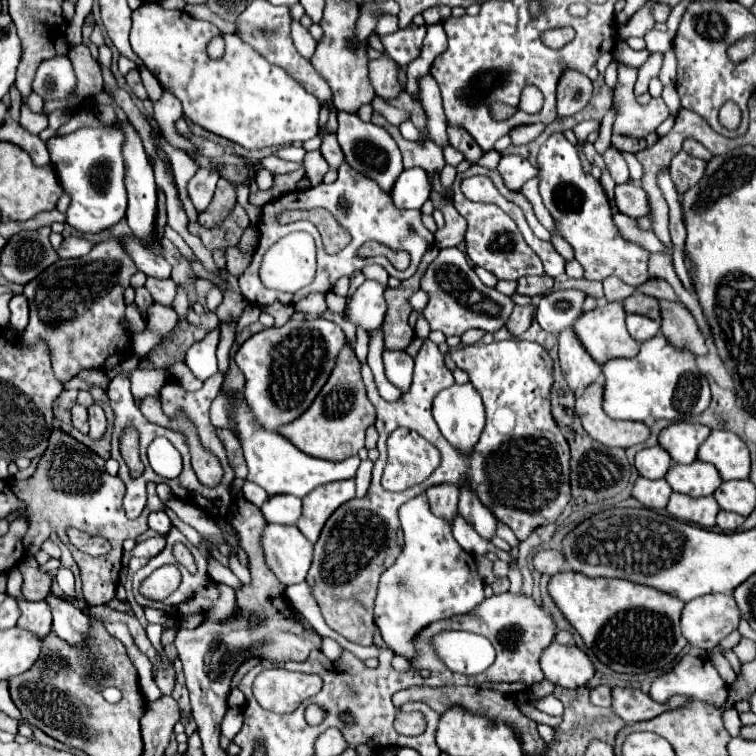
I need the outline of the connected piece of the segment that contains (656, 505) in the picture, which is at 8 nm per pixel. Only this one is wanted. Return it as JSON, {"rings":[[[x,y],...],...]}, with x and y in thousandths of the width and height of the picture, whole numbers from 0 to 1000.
{"rings":[[[849,630],[839,638],[839,646],[836,646],[836,656],[860,675],[878,675],[886,653],[889,653],[889,646],[884,643],[881,635],[857,635]]]}

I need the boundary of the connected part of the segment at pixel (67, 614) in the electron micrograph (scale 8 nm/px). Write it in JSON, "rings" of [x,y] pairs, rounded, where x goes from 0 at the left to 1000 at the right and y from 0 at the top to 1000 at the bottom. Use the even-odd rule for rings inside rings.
{"rings":[[[63,783],[58,796],[66,802],[71,825],[69,833],[87,847],[90,852],[101,852],[103,857],[111,854],[111,844],[116,839],[116,815],[87,788],[77,788],[71,783]],[[111,823],[111,828],[108,828]]]}

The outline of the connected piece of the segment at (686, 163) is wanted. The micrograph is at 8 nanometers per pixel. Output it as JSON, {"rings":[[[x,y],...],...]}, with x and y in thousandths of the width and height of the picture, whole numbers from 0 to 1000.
{"rings":[[[899,198],[889,217],[886,217],[886,235],[894,246],[894,251],[899,257],[905,257],[907,251],[913,251],[918,243],[923,243],[923,238],[931,233],[931,225],[934,225],[934,214],[921,209],[921,206],[913,206],[910,201]]]}

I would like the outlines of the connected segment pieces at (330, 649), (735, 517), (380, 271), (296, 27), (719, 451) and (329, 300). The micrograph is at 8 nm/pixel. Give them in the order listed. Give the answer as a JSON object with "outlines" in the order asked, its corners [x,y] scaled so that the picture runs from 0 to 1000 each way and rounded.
{"outlines":[[[[426,841],[426,857],[423,857],[429,865],[431,865],[431,870],[437,870],[437,873],[447,873],[450,870],[450,865],[452,865],[452,854],[444,849],[444,847],[439,847],[439,844],[434,844],[434,841]]],[[[952,675],[950,677],[950,685],[947,685],[947,696],[952,704],[971,704],[981,696],[984,685],[979,680],[971,680],[971,677],[958,677]]],[[[493,349],[480,354],[478,360],[485,369],[500,370],[505,378],[511,378],[511,370],[513,370],[513,360],[511,360],[505,352]]],[[[392,26],[386,29],[386,50],[389,50],[389,58],[394,63],[394,69],[402,74],[402,77],[410,77],[418,66],[418,53],[410,48],[410,42],[394,32]]],[[[942,569],[923,595],[923,608],[942,614],[955,635],[981,635],[992,627],[989,593],[963,569]]],[[[434,386],[431,389],[431,402],[434,402],[434,410],[437,413],[452,413],[452,407],[458,405],[458,394],[452,394],[452,392],[447,392],[447,389],[442,389],[442,386]]]]}

